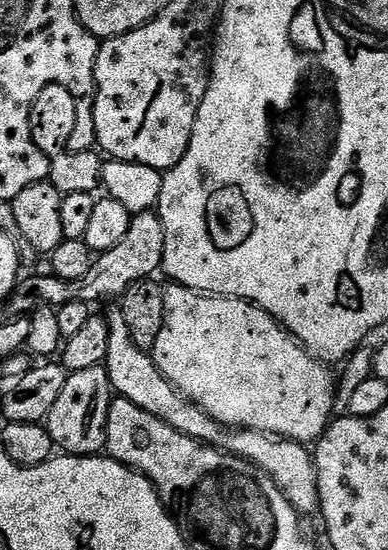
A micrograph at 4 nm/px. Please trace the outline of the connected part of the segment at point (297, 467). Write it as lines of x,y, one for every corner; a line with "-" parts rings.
113,307
113,310
107,313
107,320
111,327
111,336
108,337
109,345
104,367
109,373
109,381
116,396
135,403
135,407
143,407
147,415
163,419
167,427
175,427
175,431
191,439
201,441
205,445
213,445
224,453
234,453
237,457
255,463
275,479
275,483
297,508
298,513
308,515
318,512
321,500
317,482
317,462
314,454
310,450
308,453
305,450
308,448
302,442
286,441
283,437
270,437
268,433
250,429
231,429
211,419
211,415
202,411
165,378
163,371
159,371
159,367
146,350
135,347
135,339
131,339
131,330
127,328
127,319
123,319
120,307

